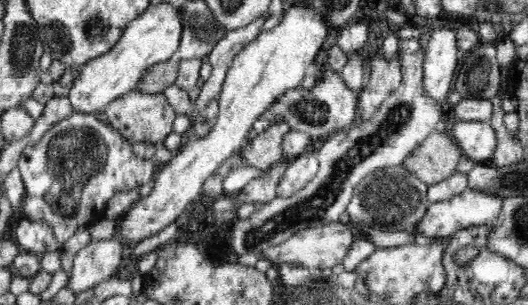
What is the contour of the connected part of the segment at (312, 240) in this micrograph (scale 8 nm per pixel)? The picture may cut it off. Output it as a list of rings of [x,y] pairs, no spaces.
[[[341,222],[301,229],[280,245],[273,245],[266,249],[262,256],[267,257],[276,267],[280,264],[292,264],[293,266],[304,266],[308,269],[330,269],[339,263],[343,263],[344,256],[350,247],[350,243],[352,243],[353,235],[354,233],[350,228]]]

